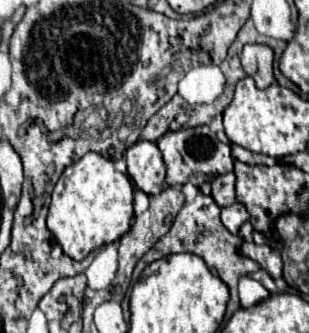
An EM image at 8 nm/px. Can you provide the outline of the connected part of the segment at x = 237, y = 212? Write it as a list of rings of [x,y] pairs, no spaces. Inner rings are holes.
[[[235,201],[233,205],[221,209],[221,221],[223,221],[223,225],[225,225],[231,233],[237,233],[239,227],[241,227],[247,219],[249,219],[247,209],[245,209],[241,203],[237,203],[237,201]]]

